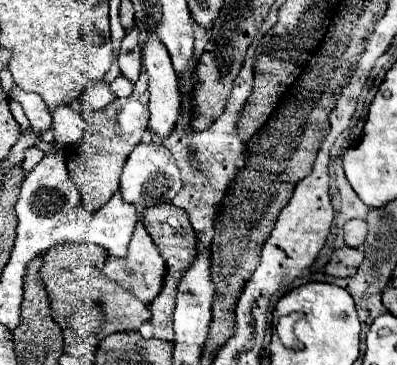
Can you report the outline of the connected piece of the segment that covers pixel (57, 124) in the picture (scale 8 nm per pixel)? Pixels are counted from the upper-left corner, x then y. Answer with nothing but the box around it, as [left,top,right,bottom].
[52,104,86,148]

